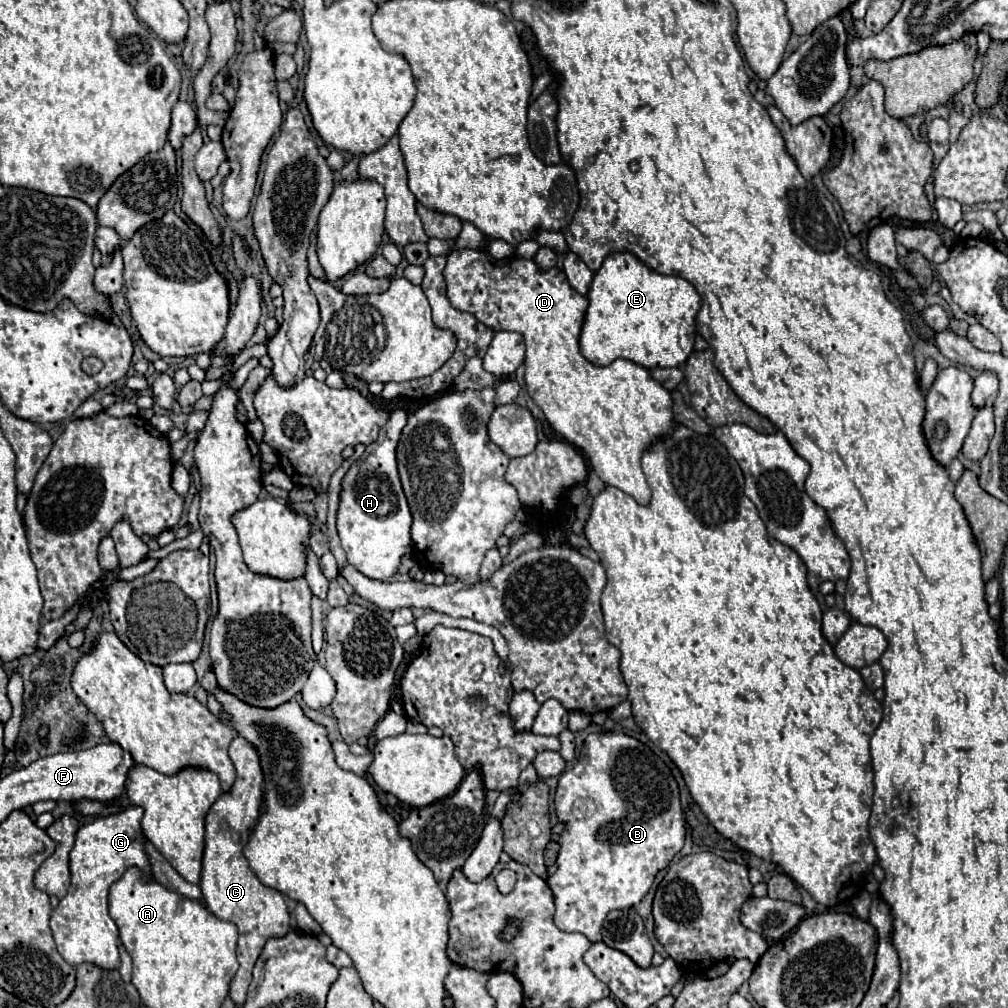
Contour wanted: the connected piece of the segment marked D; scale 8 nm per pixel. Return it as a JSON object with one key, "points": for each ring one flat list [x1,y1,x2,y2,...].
{"points":[[458,249,458,263,455,250,447,257,443,276,446,281,446,297,454,309,474,315,480,323,494,331,514,331,524,337,526,387,534,403,544,411,552,429,584,453,594,473,606,485,622,489,640,505,648,505,650,487,642,473,640,457,656,437,672,433,672,397,658,381,650,377,648,369,642,365,636,365,628,359,616,359,606,367,598,367,582,357,578,339,588,299,570,287,564,271,558,267,544,271,534,263,534,259,526,259,520,255,494,259,488,251]]}

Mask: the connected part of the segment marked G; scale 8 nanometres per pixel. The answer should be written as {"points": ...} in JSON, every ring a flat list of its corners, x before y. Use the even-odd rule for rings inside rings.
{"points":[[126,807,114,815,98,817,92,823,82,825,76,831,76,843,70,851,70,875,72,883,68,895,60,899,58,907,52,913,50,929,58,945,60,955,70,965,80,965,90,961,104,969,118,969,118,927,108,915,108,889,114,881,122,877,128,867,140,867,144,877,150,875,148,857,144,853,144,835,140,829,142,809]]}

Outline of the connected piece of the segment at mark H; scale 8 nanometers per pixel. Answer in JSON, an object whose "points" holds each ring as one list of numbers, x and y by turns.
{"points":[[396,409,388,423,380,429,378,439,366,447,364,455,350,465,342,479,340,507,336,517,342,549,346,551,348,563,352,567,378,581,390,579,398,571,402,555,412,551,412,515,396,469,396,445,406,425,406,417,408,415,404,409]]}

